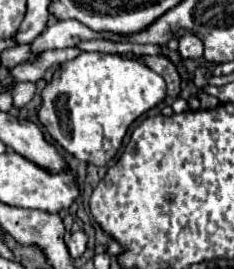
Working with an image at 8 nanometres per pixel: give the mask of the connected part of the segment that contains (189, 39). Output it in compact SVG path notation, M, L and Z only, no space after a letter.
M184 34L180 38L180 54L182 58L202 58L204 52L204 44L196 34Z

